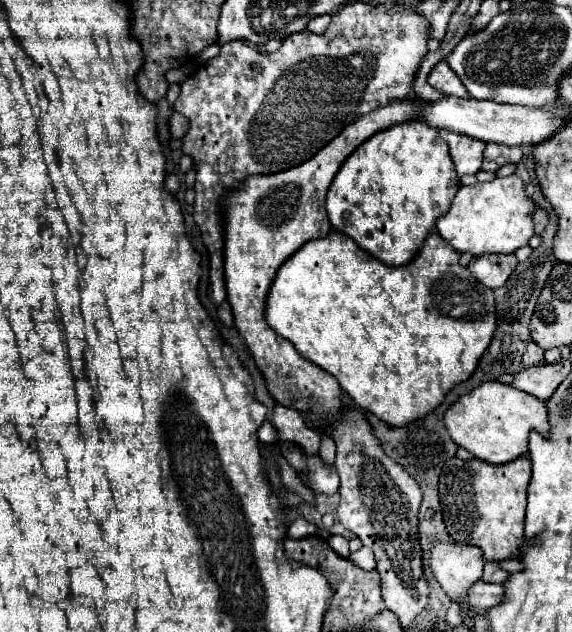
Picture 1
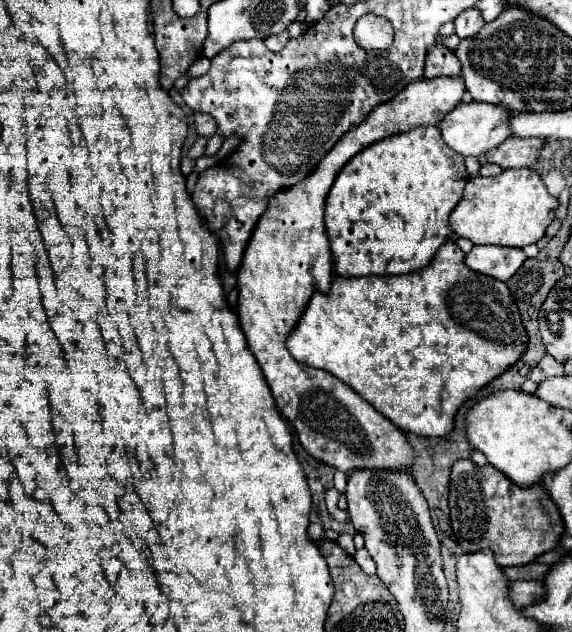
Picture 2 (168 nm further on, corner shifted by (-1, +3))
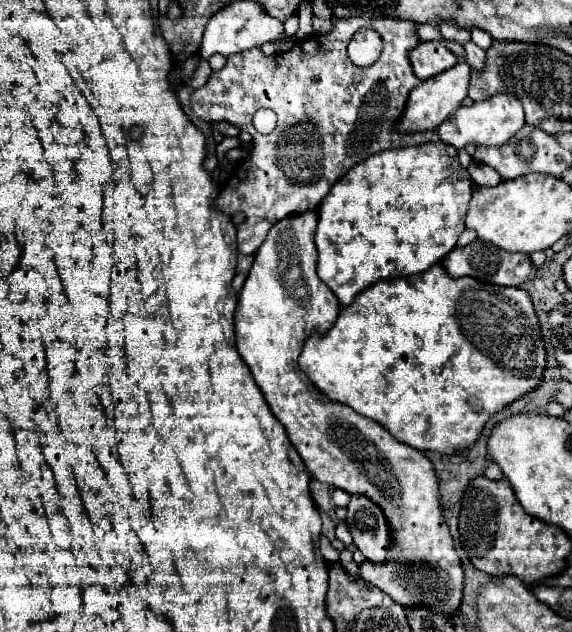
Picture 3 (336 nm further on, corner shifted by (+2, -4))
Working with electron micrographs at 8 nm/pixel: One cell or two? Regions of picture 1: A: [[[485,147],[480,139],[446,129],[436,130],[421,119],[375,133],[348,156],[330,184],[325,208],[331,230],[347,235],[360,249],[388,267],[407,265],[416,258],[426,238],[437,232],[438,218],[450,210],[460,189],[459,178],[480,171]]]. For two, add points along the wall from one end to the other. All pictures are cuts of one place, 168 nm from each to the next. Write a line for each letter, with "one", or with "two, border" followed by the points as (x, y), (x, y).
A: two, border (439, 130), (439, 136), (448, 147), (449, 155), (453, 161), (458, 178)

